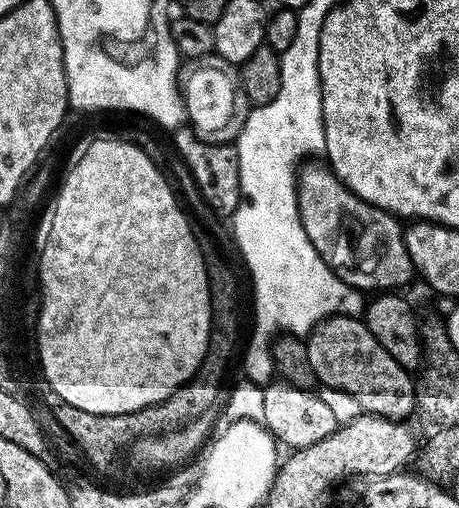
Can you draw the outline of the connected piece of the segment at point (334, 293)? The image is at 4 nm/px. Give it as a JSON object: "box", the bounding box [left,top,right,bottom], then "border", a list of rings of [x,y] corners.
{"box":[230,24,366,383],"border":[[[297,24],[296,38],[294,43],[290,43],[290,47],[285,53],[280,54],[280,90],[276,98],[269,105],[257,105],[251,110],[246,119],[246,123],[242,127],[240,136],[236,138],[234,144],[238,151],[238,163],[240,164],[240,205],[236,208],[235,213],[230,218],[232,224],[232,233],[236,236],[236,245],[240,248],[240,253],[244,256],[244,261],[248,264],[248,269],[252,272],[252,289],[256,292],[256,329],[257,333],[253,335],[252,342],[248,345],[248,354],[244,357],[244,369],[248,372],[248,377],[252,383],[268,383],[273,380],[274,370],[272,364],[272,350],[270,346],[277,334],[295,334],[308,335],[312,332],[320,321],[326,320],[328,317],[334,317],[337,314],[363,314],[366,308],[366,297],[361,290],[356,289],[353,285],[347,285],[332,268],[324,262],[322,255],[318,255],[318,251],[314,251],[314,243],[310,243],[310,239],[306,235],[306,227],[302,227],[302,219],[298,211],[298,199],[296,198],[296,183],[298,180],[298,166],[305,159],[311,158],[313,155],[320,155],[324,152],[324,120],[322,119],[322,99],[320,98],[320,72],[318,71],[318,47],[320,46],[320,27],[319,24],[304,25]]]}

